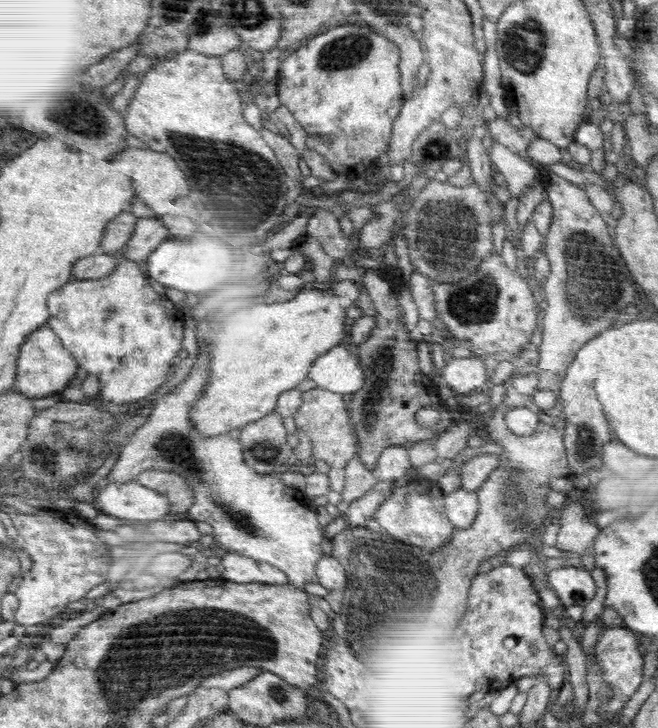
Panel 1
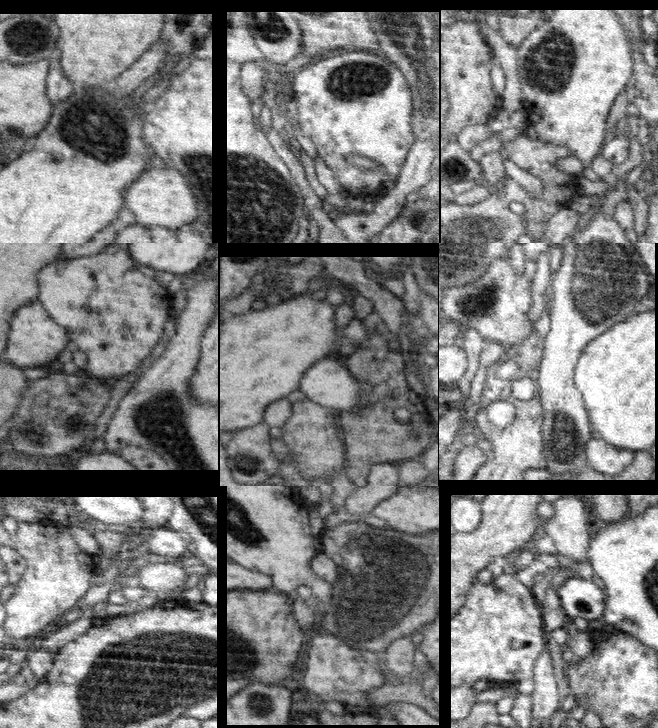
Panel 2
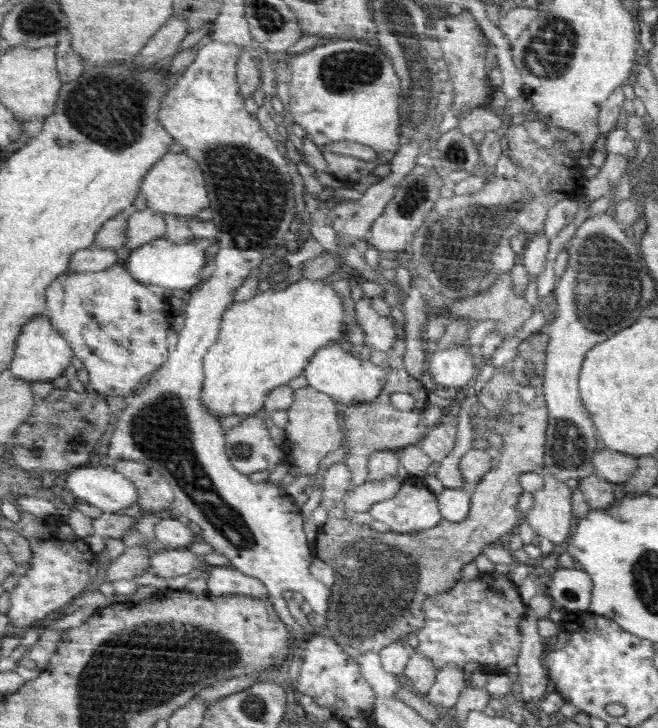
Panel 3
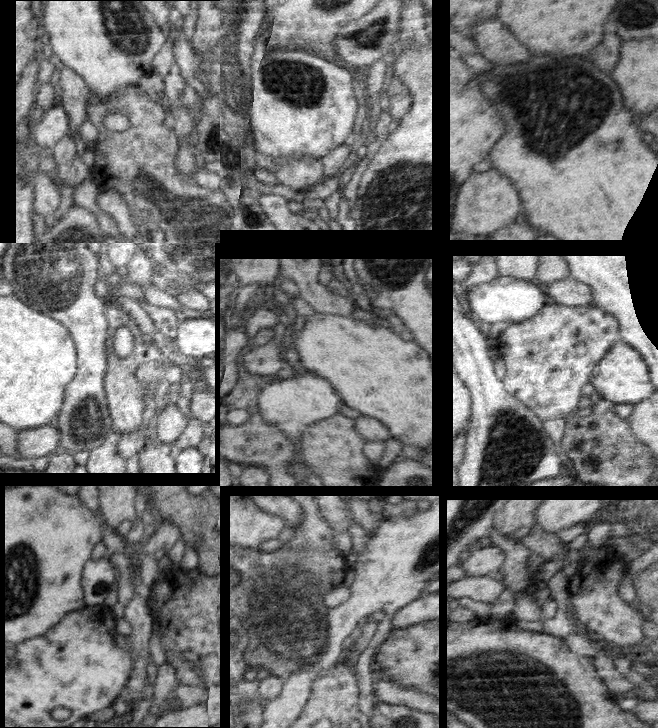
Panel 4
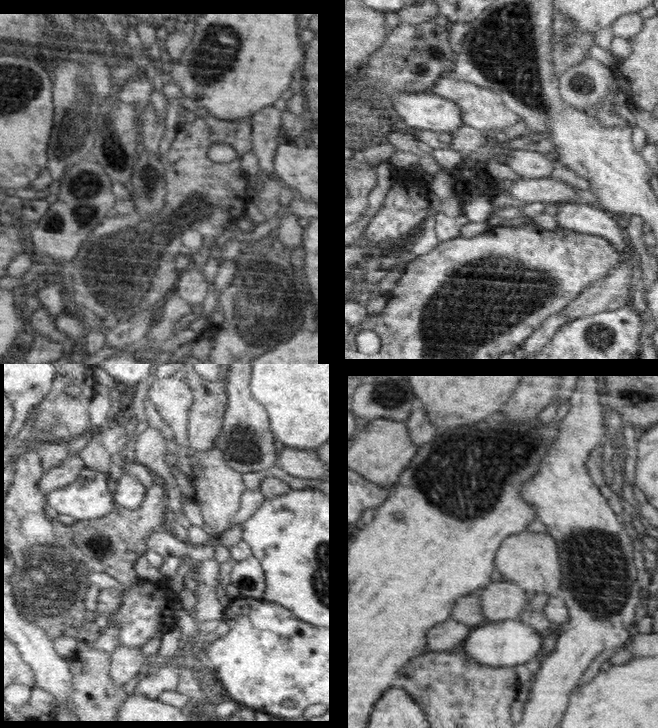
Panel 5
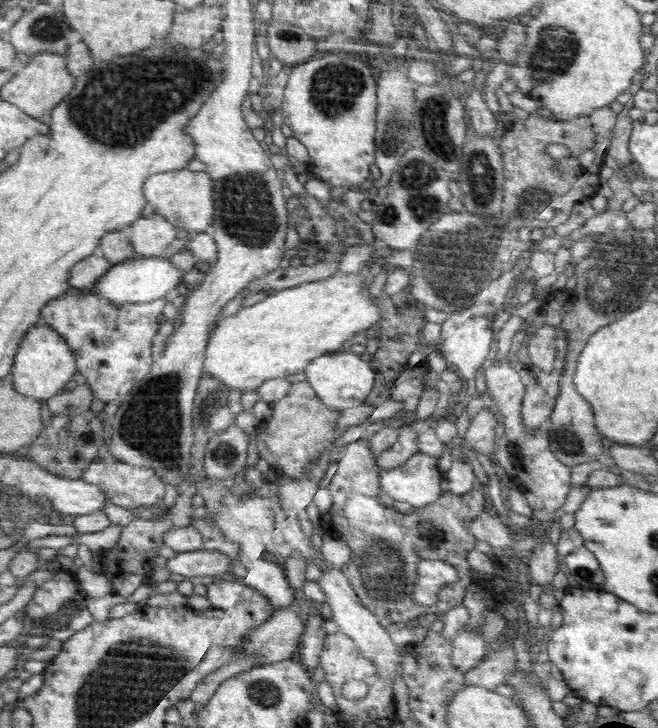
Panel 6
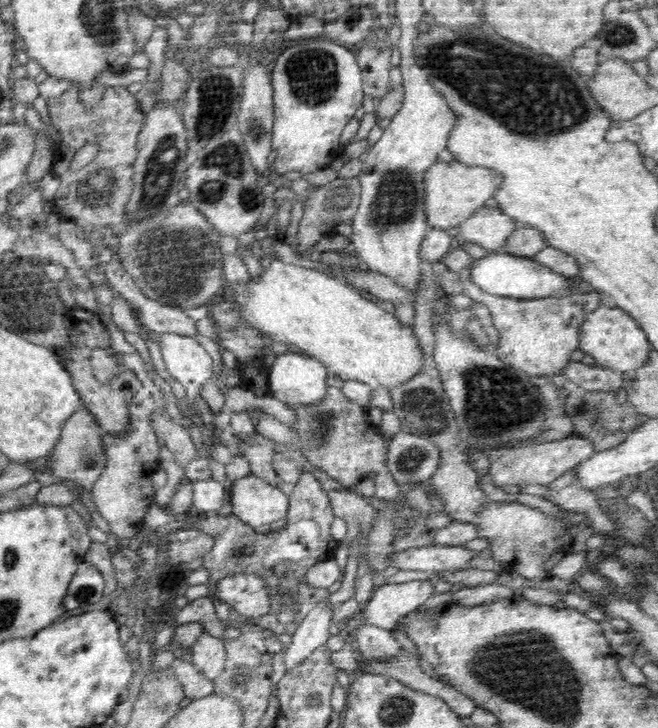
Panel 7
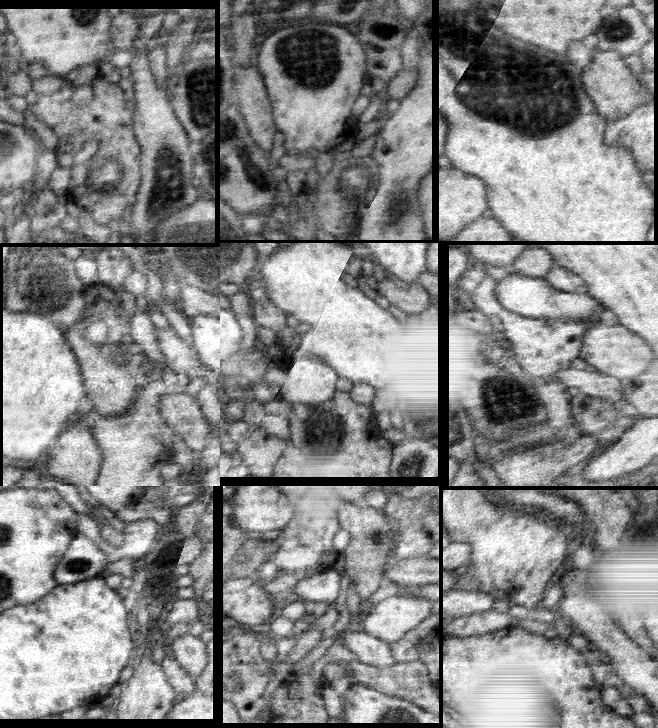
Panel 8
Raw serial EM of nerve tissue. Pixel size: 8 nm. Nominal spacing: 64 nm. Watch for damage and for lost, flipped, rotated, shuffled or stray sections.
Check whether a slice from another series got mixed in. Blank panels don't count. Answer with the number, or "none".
none

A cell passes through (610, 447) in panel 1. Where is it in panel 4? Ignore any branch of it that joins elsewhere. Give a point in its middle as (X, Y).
(40, 441)

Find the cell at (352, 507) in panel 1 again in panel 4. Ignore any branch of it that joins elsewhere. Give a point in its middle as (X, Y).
(277, 504)

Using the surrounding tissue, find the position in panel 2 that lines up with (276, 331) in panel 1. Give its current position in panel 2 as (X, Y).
(260, 341)

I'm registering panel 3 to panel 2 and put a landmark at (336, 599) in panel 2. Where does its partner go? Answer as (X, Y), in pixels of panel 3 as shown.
(329, 602)

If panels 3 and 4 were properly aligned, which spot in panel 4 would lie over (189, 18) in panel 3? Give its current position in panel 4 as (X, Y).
(481, 32)

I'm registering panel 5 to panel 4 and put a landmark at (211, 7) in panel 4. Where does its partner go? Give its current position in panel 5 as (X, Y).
(119, 33)

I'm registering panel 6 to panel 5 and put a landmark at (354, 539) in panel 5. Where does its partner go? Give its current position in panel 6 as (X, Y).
(0, 174)

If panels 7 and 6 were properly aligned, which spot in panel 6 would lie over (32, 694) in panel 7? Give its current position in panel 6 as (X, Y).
(646, 665)

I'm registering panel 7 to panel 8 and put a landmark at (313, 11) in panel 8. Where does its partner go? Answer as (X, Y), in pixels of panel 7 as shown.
(318, 30)

